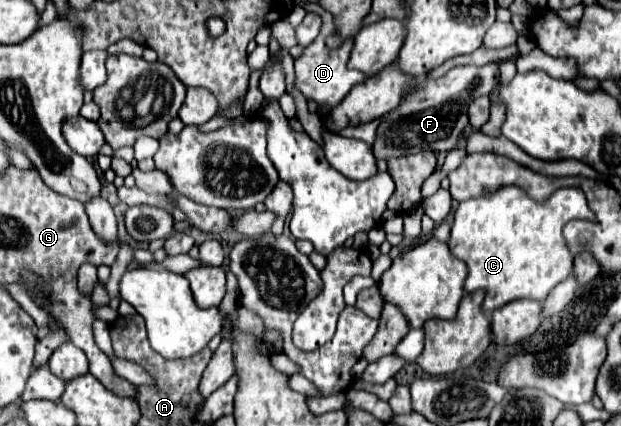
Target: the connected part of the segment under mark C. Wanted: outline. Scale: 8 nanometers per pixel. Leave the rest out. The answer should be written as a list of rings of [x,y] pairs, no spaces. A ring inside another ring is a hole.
[[[501,187],[491,195],[479,197],[479,199],[467,199],[459,203],[455,211],[455,221],[451,227],[451,239],[449,249],[455,257],[463,259],[469,267],[469,277],[465,281],[465,291],[477,291],[485,289],[487,297],[483,301],[483,309],[487,313],[503,307],[509,301],[515,299],[537,299],[543,301],[549,291],[567,279],[573,271],[573,253],[569,251],[569,245],[563,237],[563,227],[571,219],[591,219],[591,209],[587,207],[585,193],[579,187],[567,187],[555,191],[547,201],[537,203],[531,199],[521,187]]]

